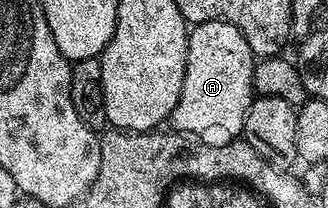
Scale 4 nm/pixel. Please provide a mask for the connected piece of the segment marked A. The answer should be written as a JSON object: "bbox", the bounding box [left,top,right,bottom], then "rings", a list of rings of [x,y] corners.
{"bbox":[170,22,254,136],"rings":[[[202,22],[191,27],[188,35],[186,76],[182,80],[182,96],[170,119],[173,131],[204,136],[207,130],[225,130],[225,135],[240,136],[244,132],[246,112],[254,97],[252,68],[254,55],[246,36],[229,22]]]}

